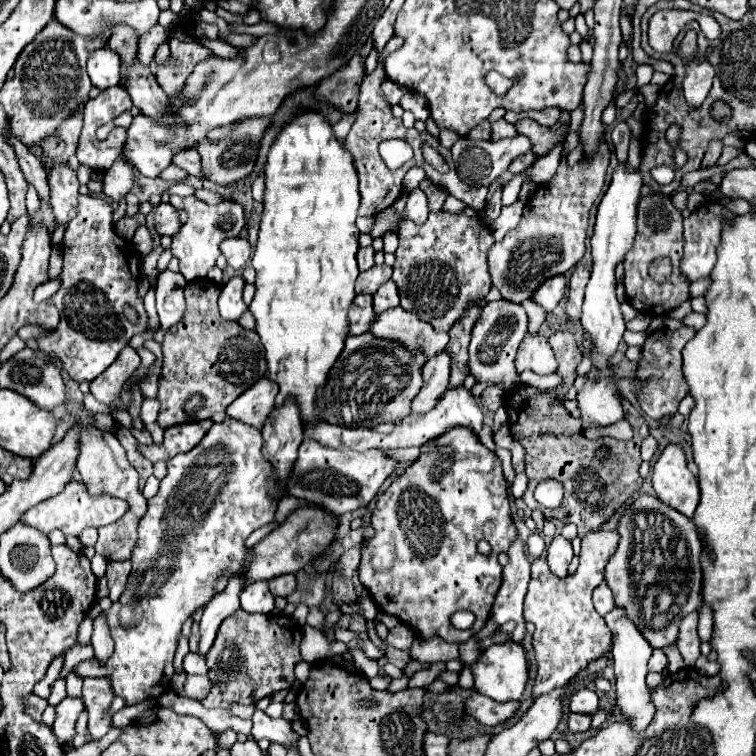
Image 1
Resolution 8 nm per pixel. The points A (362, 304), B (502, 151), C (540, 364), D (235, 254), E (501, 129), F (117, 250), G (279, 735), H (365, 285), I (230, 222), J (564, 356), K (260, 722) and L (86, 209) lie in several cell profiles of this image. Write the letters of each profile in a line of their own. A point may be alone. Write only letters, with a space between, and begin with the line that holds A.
A
B
C
D
E
F L
G K
H
I
J

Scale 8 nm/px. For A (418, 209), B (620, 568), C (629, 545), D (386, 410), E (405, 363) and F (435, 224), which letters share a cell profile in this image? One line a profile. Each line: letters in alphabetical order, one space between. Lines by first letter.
A
B C
D E
F

